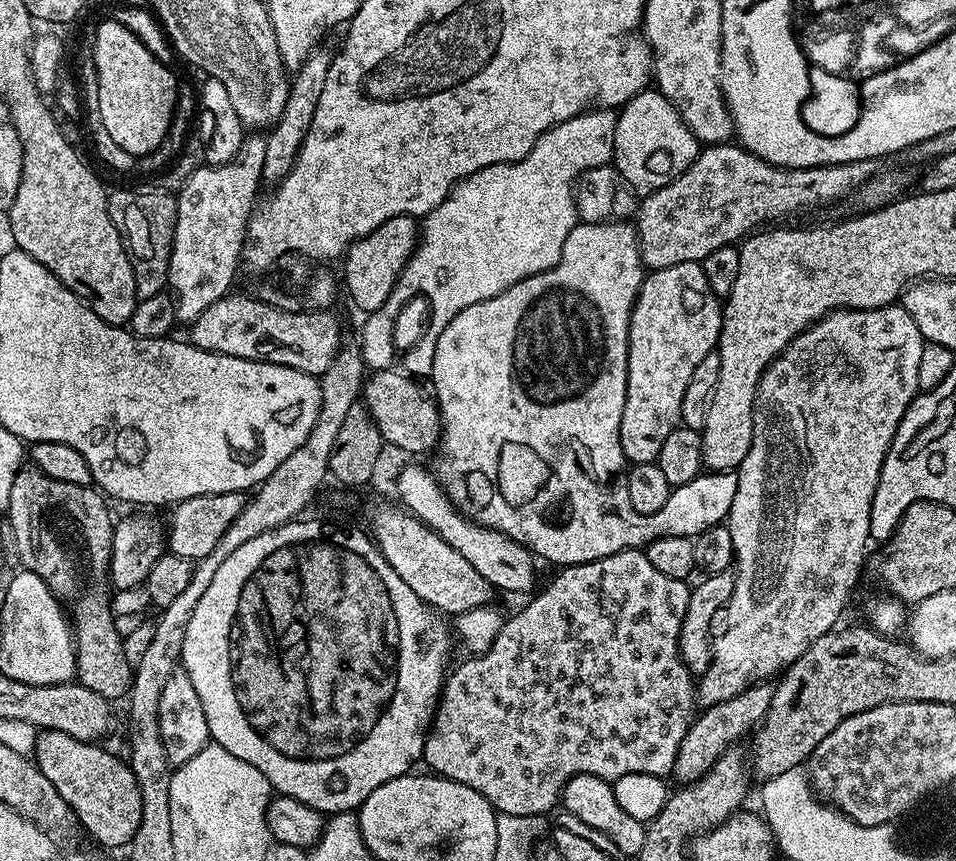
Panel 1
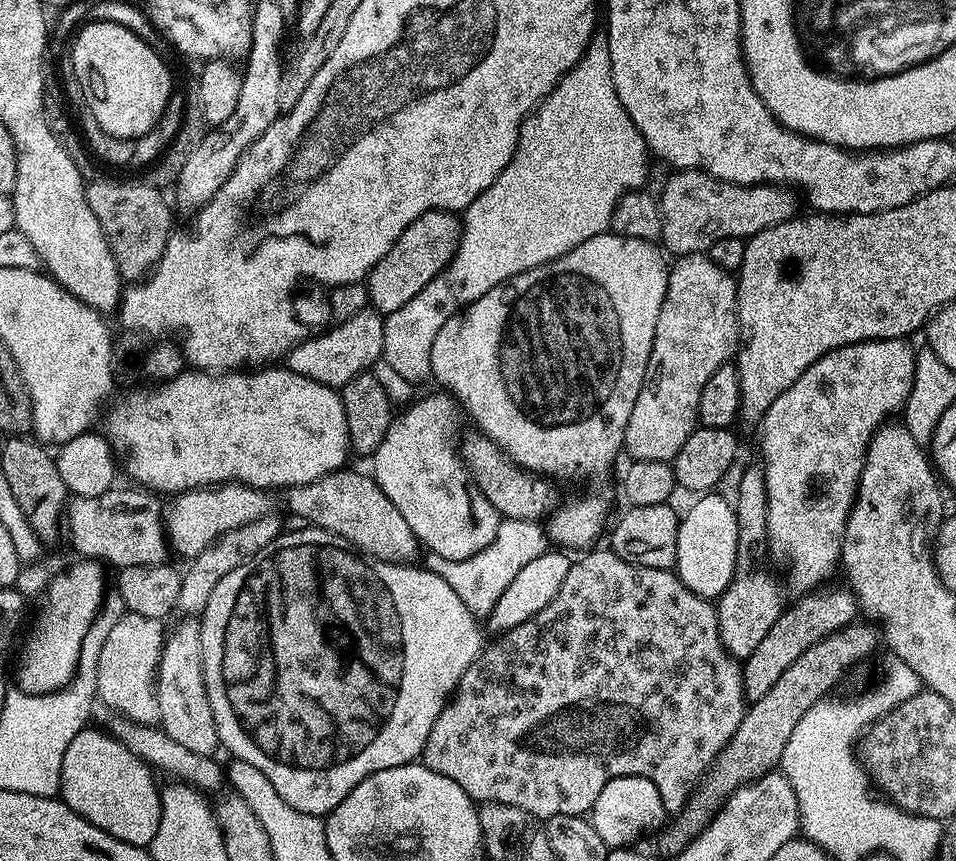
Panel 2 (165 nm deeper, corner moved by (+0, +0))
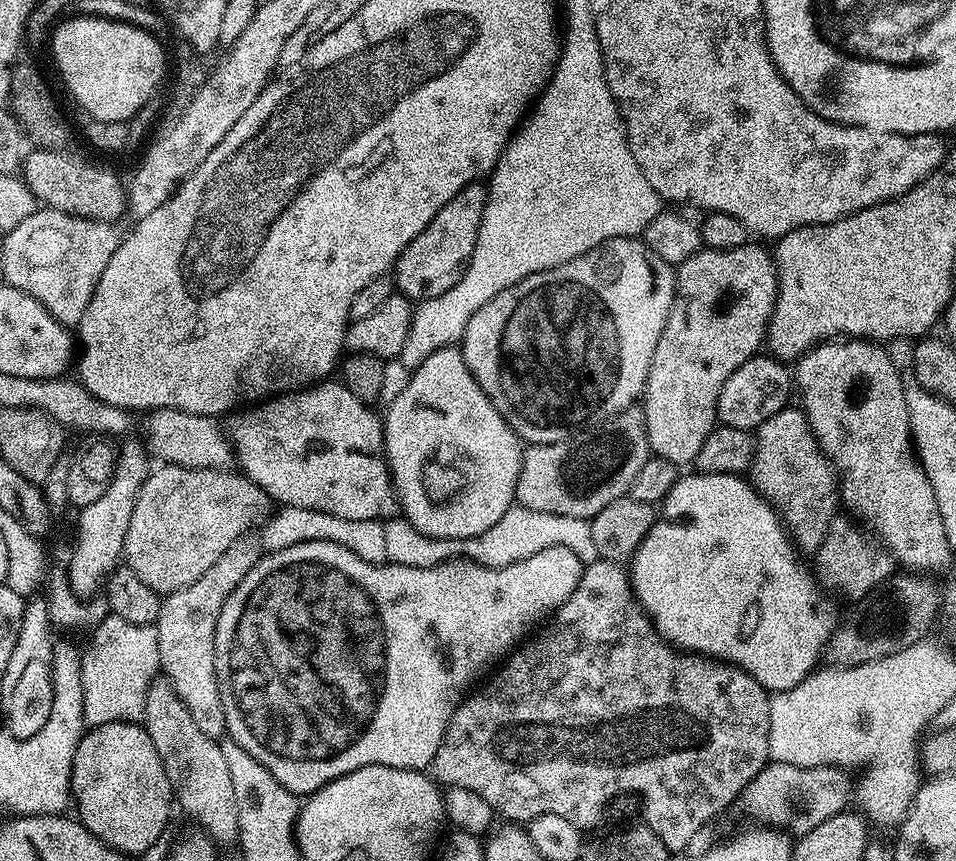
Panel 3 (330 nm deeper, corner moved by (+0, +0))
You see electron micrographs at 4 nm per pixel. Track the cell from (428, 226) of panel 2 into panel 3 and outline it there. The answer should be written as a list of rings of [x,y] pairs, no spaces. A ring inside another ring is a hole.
[[[477,182],[466,186],[434,218],[430,218],[430,226],[402,250],[394,265],[394,288],[407,300],[419,302],[438,298],[438,294],[446,294],[458,278],[466,270],[470,258],[474,254],[474,242],[478,242],[478,226],[482,226],[482,214],[488,197],[487,187]]]

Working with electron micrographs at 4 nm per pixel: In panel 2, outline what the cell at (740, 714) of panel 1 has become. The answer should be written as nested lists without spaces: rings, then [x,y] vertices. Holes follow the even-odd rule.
[[[824,586],[801,595],[797,604],[785,607],[783,614],[774,626],[770,626],[770,634],[758,642],[754,654],[743,661],[744,694],[749,701],[755,701],[773,689],[775,682],[810,646],[820,642],[828,635],[841,632],[847,624],[853,623],[858,616],[856,595],[851,588],[841,586],[832,588]]]

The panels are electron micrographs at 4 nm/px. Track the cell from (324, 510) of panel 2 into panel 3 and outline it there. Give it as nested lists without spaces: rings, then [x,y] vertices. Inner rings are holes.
[[[161,463],[156,467],[153,467],[149,471],[142,490],[136,496],[134,514],[130,514],[130,530],[126,530],[123,559],[126,561],[127,567],[134,569],[138,574],[138,578],[142,578],[142,582],[146,582],[146,586],[150,586],[155,592],[167,594],[176,591],[178,588],[190,586],[195,580],[202,578],[202,574],[206,574],[206,570],[210,570],[210,566],[214,566],[214,562],[218,562],[218,558],[222,558],[222,553],[230,547],[230,542],[234,542],[239,536],[249,535],[257,526],[263,525],[264,521],[274,511],[274,502],[268,497],[266,490],[262,490],[251,478],[236,470],[225,470],[223,468],[183,468],[177,464],[166,463]]]

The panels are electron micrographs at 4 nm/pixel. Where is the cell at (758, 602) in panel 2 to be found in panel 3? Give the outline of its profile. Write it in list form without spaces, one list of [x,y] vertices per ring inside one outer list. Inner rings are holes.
[[[789,406],[778,410],[778,414],[770,414],[770,418],[766,418],[766,422],[762,422],[756,427],[754,435],[756,449],[752,464],[746,473],[752,489],[776,509],[797,549],[801,553],[815,554],[822,546],[830,526],[836,521],[838,509],[842,504],[838,487],[838,473],[832,461],[820,449],[820,443],[816,441],[816,436],[808,424],[808,418],[799,407]]]

